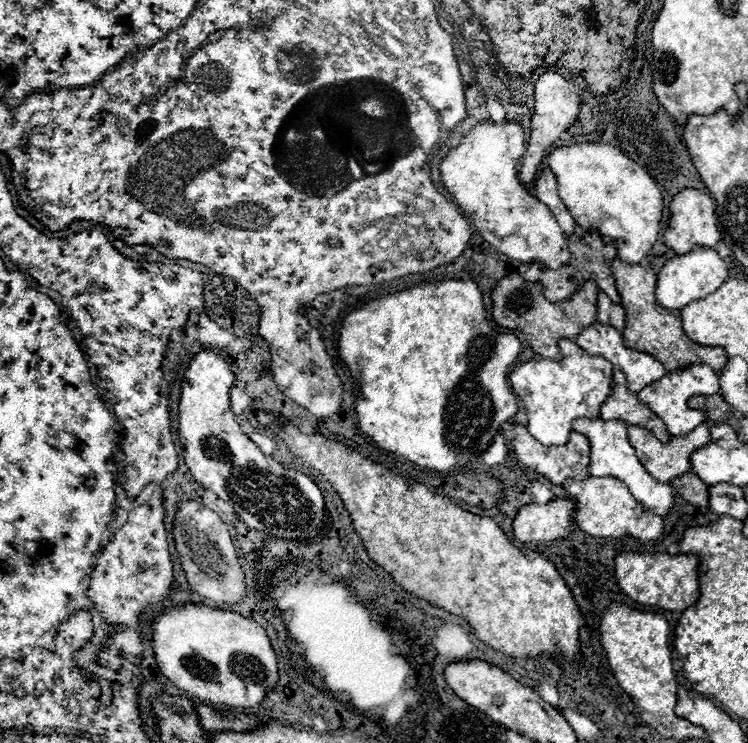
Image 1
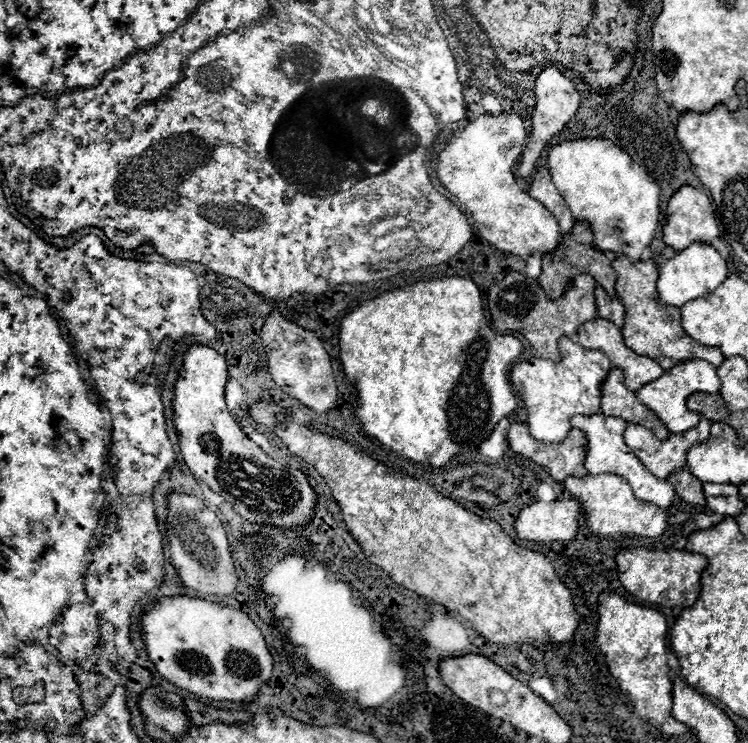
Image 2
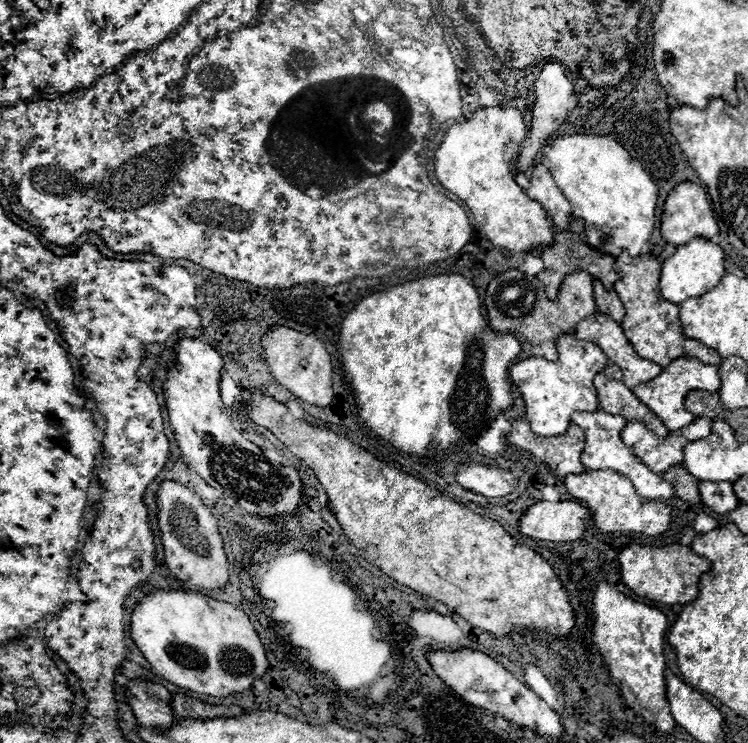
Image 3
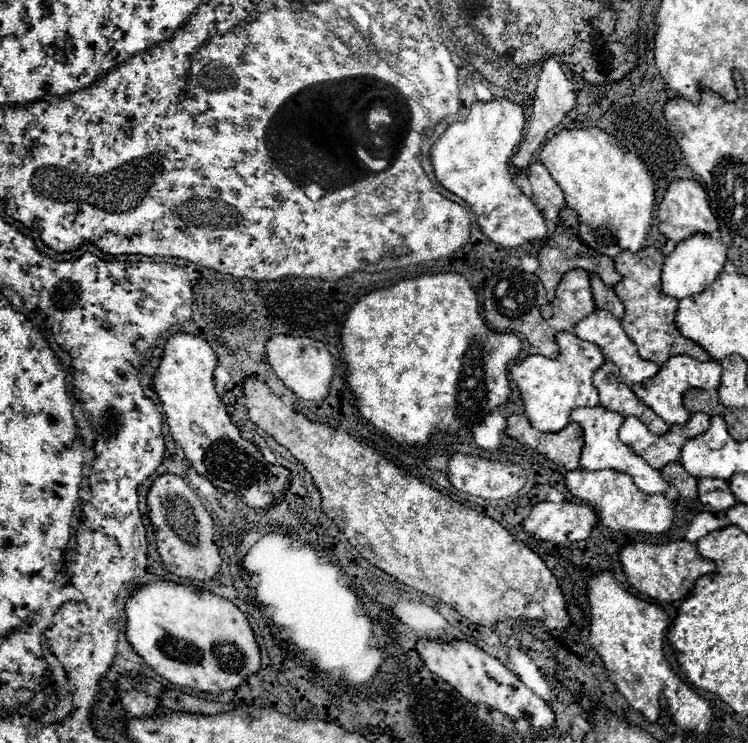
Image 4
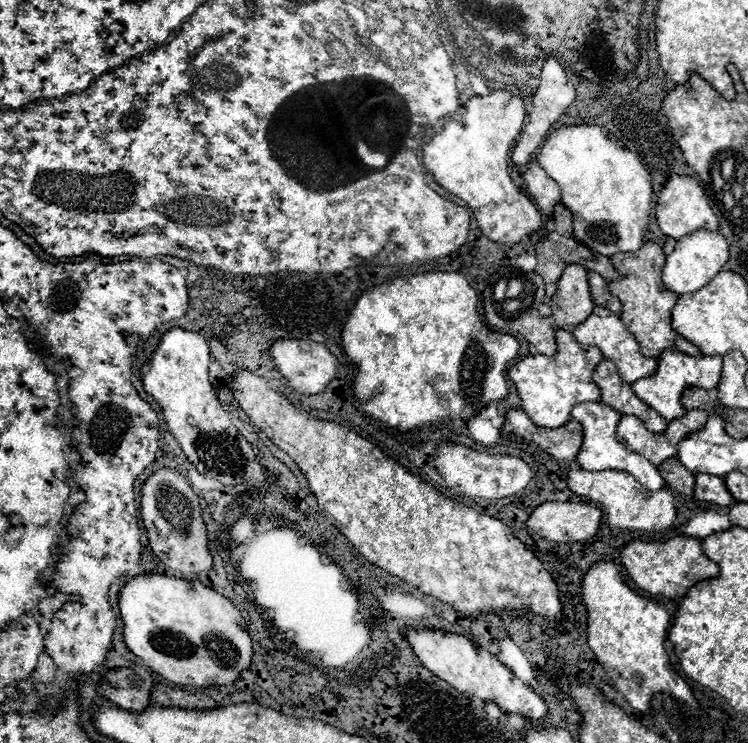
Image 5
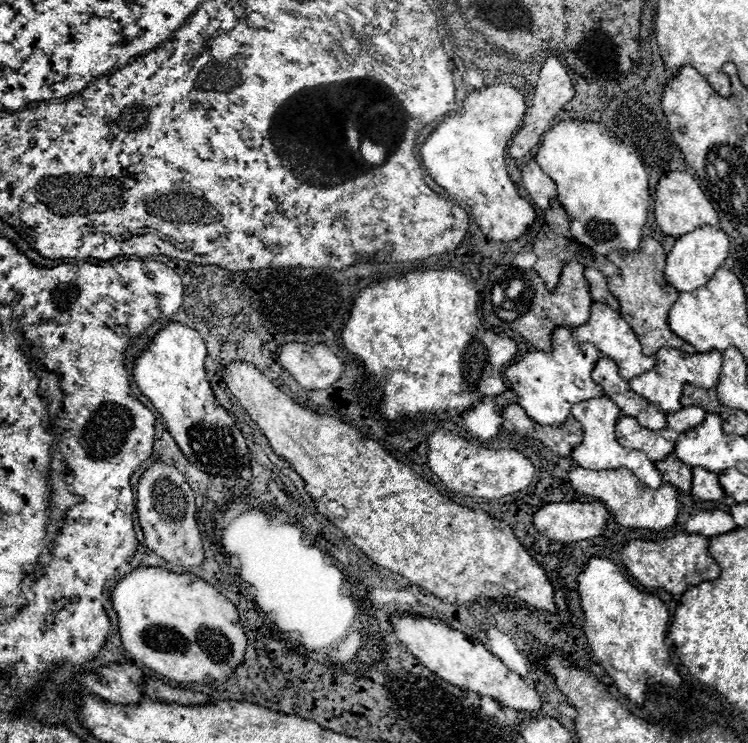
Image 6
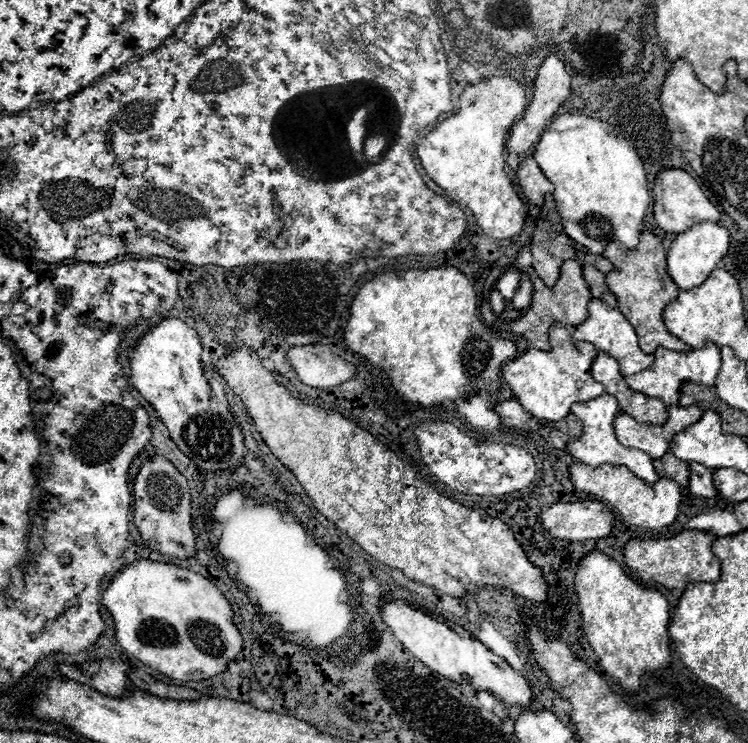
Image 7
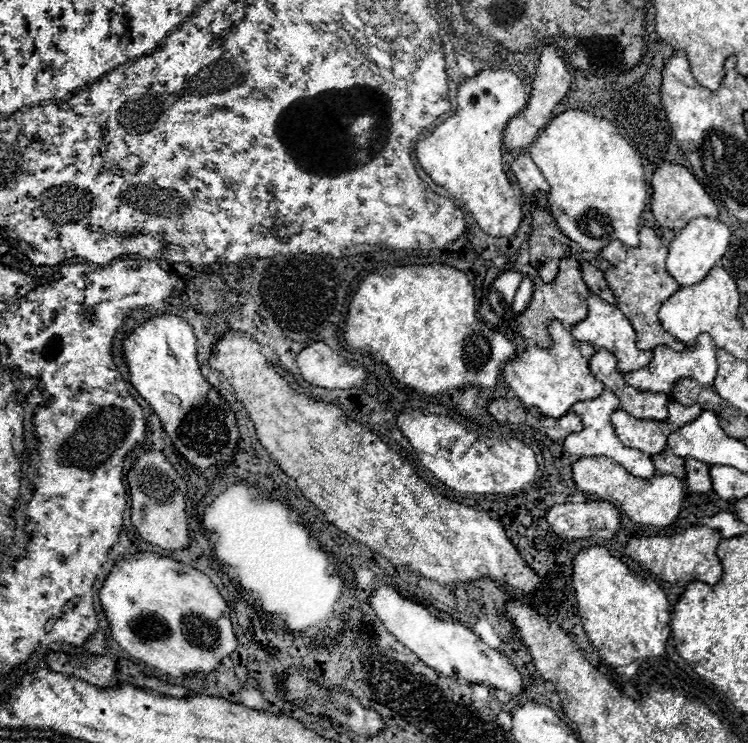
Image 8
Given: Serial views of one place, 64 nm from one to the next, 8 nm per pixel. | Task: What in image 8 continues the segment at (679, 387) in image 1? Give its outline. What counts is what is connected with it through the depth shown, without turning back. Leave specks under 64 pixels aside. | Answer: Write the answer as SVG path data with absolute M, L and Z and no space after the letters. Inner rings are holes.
M706 332L698 336L694 346L686 346L680 352L660 346L660 348L652 350L654 358L652 358L652 364L648 364L648 368L640 368L640 372L628 372L628 374L624 374L624 380L626 380L626 384L630 384L634 388L640 388L640 390L646 390L646 392L664 392L664 394L668 394L672 390L672 386L684 376L690 376L704 386L712 386L714 378L716 378L716 372L718 372L716 350L718 348L716 348L714 340Z

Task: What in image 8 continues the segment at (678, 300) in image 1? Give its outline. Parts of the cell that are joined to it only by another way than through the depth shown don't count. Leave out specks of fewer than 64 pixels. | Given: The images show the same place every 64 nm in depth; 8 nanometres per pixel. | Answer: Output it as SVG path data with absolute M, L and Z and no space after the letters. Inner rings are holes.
M694 218L690 220L684 228L680 228L674 236L674 240L668 244L668 258L666 258L666 268L674 276L674 280L680 286L692 286L698 284L710 268L716 266L716 262L724 256L728 250L732 232L730 228L714 218Z

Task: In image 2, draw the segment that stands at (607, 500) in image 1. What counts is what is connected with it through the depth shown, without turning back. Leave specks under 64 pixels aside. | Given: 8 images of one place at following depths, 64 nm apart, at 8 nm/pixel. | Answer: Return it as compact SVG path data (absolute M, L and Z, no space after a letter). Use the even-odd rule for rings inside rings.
M586 474L582 478L568 476L564 480L566 490L580 502L582 512L586 516L586 526L592 534L638 534L646 538L656 538L666 532L668 516L662 508L638 500L630 488L630 484L622 476L614 474Z

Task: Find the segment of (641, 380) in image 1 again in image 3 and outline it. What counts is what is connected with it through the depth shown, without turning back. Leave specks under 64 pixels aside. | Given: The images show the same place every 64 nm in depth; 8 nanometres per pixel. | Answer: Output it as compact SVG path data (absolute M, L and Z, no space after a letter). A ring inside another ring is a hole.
M596 312L596 314L588 316L586 320L580 320L580 322L576 324L574 336L576 336L578 340L586 340L586 342L592 342L592 344L600 346L602 352L608 356L608 360L610 360L612 364L620 366L622 376L624 376L622 382L624 382L628 388L634 388L634 386L638 386L638 384L642 384L642 382L648 382L648 380L656 378L656 376L662 372L662 368L660 368L658 364L648 362L648 360L644 360L644 358L640 358L640 356L636 354L636 350L632 348L632 344L630 344L628 338L624 336L622 326L620 326L612 316L608 316L608 314Z

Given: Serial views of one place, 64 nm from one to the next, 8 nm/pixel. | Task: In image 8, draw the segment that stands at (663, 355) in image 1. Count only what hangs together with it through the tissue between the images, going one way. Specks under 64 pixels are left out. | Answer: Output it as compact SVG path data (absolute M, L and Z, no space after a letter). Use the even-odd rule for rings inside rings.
M644 226L640 228L640 244L636 248L612 242L602 250L600 256L604 256L610 262L610 268L604 272L606 282L616 296L616 306L624 312L624 316L628 316L628 320L634 326L638 348L654 350L658 344L664 344L674 350L682 350L684 344L676 340L672 334L668 334L658 320L658 310L664 304L664 300L668 300L680 288L678 282L666 270L666 246L662 244L660 236L652 228Z

